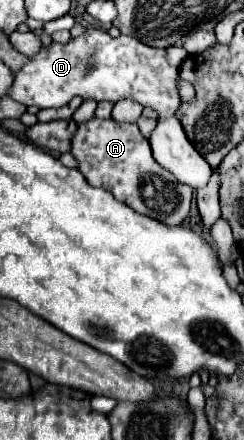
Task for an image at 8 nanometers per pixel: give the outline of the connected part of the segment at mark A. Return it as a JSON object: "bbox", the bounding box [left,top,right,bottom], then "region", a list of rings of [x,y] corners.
{"bbox":[72,117,192,227],"region":[[[98,117],[90,119],[90,123],[80,123],[72,139],[72,155],[78,159],[78,171],[92,187],[110,191],[136,213],[148,215],[170,227],[180,225],[188,217],[192,189],[180,185],[170,171],[154,161],[150,143],[142,137],[138,125],[120,125],[112,119],[104,121]]]}

